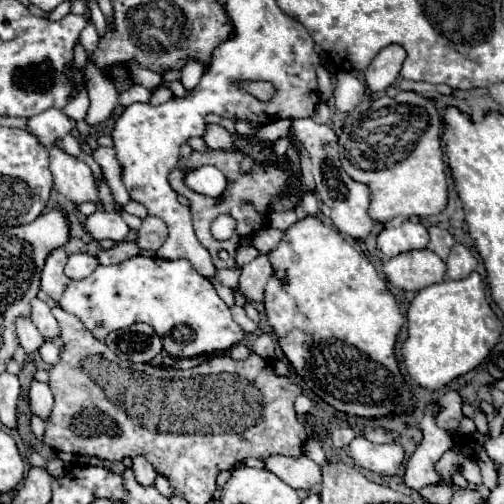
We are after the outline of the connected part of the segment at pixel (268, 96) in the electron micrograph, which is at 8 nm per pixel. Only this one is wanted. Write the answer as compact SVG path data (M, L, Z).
M256 80L256 82L240 82L240 88L248 94L252 94L254 98L268 102L272 100L272 96L276 94L276 86L272 86L272 82L264 82L264 80Z

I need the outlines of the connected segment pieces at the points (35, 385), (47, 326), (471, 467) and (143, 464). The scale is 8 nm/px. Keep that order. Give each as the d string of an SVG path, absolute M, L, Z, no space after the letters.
M34 380L30 386L30 412L42 420L48 420L52 406L54 406L54 398L50 386L46 382Z
M34 298L34 300L32 300L30 320L36 324L36 328L40 330L40 334L42 334L46 340L50 340L50 338L54 338L54 336L60 334L58 322L56 322L56 318L52 316L50 306L48 306L44 300L40 300L40 298Z
M469 458L466 460L463 466L462 475L468 482L472 482L478 486L478 484L483 483L481 470L477 465L475 459Z
M136 456L134 458L134 474L136 474L136 480L144 486L148 484L154 484L154 478L156 478L156 472L154 472L154 466L144 458L144 456Z

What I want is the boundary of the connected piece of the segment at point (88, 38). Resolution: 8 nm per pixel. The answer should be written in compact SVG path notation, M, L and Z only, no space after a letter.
M88 20L88 24L86 24L86 28L82 30L82 34L80 34L80 42L84 44L84 48L86 48L86 52L88 52L88 56L92 54L92 50L96 48L96 44L98 44L98 32L96 32L96 28L94 28L94 24Z

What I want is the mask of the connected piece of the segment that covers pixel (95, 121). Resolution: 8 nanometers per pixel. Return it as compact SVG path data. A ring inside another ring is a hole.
M90 62L86 66L86 82L88 82L90 108L88 108L84 120L88 126L98 126L112 116L112 112L118 104L118 90L116 90L114 82Z

